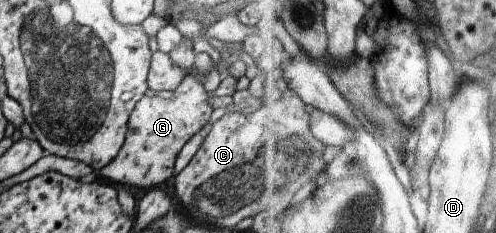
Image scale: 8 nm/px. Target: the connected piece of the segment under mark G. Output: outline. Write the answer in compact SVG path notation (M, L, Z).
M188 74L174 89L173 97L143 96L128 119L123 147L100 173L115 183L142 187L144 191L158 187L173 175L177 154L189 138L209 122L213 107L208 103L207 92L195 77Z

